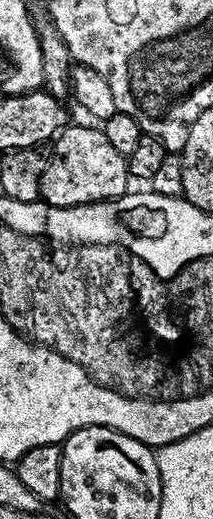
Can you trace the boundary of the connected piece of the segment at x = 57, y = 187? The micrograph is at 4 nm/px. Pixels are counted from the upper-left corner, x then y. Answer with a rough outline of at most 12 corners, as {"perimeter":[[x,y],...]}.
{"perimeter":[[105,129],[53,139],[41,201],[87,206],[127,193],[127,155]]}

